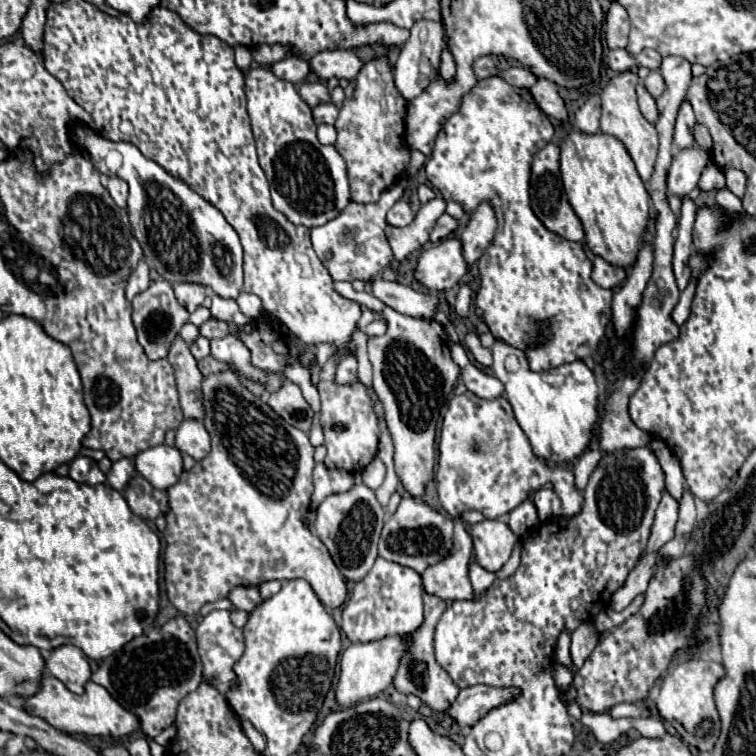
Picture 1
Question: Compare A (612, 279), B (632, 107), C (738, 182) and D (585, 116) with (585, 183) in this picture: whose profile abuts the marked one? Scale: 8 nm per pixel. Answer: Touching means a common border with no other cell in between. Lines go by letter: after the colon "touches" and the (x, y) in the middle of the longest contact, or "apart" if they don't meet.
A: touches (610, 262)
B: touches (628, 153)
C: apart
D: touches (585, 131)

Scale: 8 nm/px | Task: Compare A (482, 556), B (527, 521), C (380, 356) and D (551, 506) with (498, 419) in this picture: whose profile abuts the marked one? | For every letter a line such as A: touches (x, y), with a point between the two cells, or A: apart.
A: touches (495, 518)
B: touches (515, 507)
C: touches (436, 443)
D: touches (561, 504)

